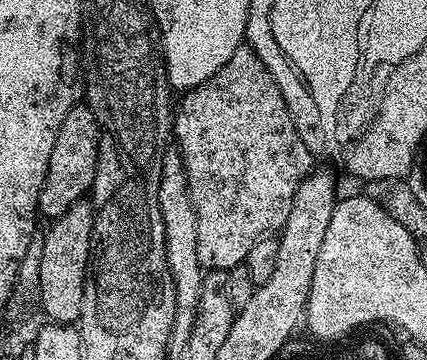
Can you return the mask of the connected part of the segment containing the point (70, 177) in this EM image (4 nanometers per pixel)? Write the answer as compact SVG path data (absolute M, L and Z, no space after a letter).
M78 102L62 118L54 138L54 150L50 150L50 162L46 166L46 178L38 194L38 212L41 217L48 216L49 221L57 220L70 206L85 199L92 191L96 177L98 154L100 153L100 127L87 103Z

